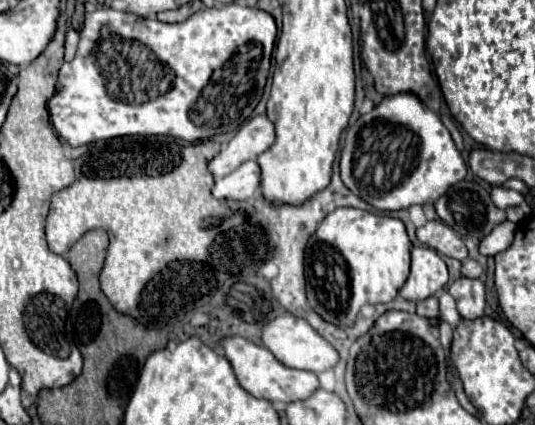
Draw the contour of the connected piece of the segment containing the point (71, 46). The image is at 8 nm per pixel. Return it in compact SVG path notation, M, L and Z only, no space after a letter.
M70 28L70 30L66 32L66 60L72 60L72 58L74 58L76 44L78 44L78 32Z

